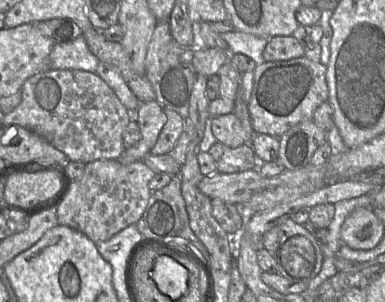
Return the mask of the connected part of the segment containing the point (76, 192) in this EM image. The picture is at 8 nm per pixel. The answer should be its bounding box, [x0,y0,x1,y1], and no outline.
[56,160,155,242]

